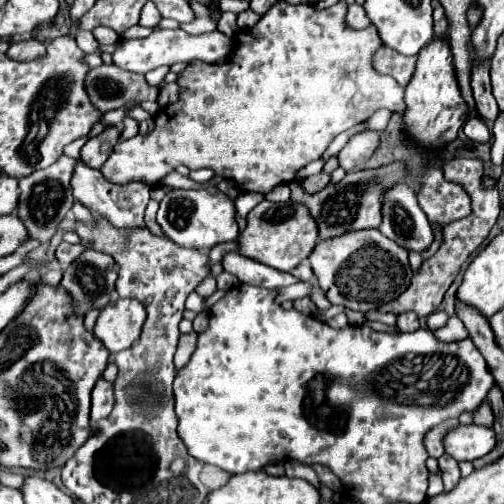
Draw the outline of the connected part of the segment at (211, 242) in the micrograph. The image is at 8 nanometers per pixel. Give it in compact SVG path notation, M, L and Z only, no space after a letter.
M215 186L201 190L173 190L169 192L159 206L157 222L163 234L183 248L213 248L221 242L237 240L239 226L235 220L235 206L229 196L219 192Z

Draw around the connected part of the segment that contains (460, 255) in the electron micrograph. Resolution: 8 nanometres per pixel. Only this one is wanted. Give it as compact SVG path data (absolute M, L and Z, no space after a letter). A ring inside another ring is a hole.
M443 240L439 250L423 260L423 266L421 270L413 276L413 282L409 284L409 288L399 296L395 298L393 302L389 304L383 304L379 310L381 312L393 312L393 314L401 314L401 312L407 312L407 310L413 310L415 314L419 316L429 316L437 310L437 306L441 304L443 300L443 294L447 292L447 288L451 286L451 282L455 280L455 276L459 274L461 266L467 262L467 258L483 244L483 240Z

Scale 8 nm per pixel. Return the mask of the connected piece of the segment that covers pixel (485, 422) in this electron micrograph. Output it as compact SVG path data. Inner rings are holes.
M485 402L481 404L481 408L477 408L477 412L473 414L473 422L479 424L479 426L493 426L493 412L491 412L491 406Z

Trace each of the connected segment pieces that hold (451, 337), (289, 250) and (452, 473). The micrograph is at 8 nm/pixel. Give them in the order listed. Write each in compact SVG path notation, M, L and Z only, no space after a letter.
M451 316L449 322L435 332L435 336L437 336L441 342L459 342L459 340L467 338L469 332L467 332L467 328L463 326L463 322L461 322L457 316Z
M263 200L247 216L247 228L239 236L239 252L275 270L291 272L295 266L299 266L301 260L305 260L311 254L319 238L317 234L319 234L317 222L313 220L305 204L293 202L293 200L283 204Z
M443 454L439 458L439 466L443 468L443 486L445 490L453 490L453 486L457 486L459 482L459 464L453 456Z

